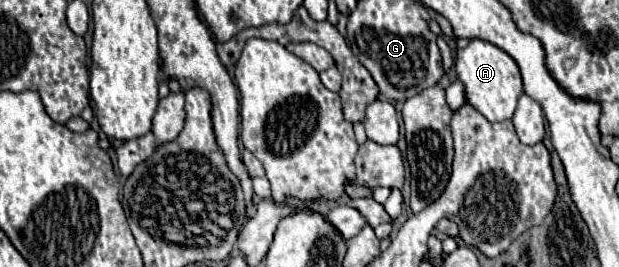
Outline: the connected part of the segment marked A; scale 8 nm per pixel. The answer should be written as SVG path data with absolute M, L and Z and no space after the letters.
M472 39L466 49L458 49L456 71L458 79L466 87L466 101L488 121L504 121L514 115L516 103L524 93L524 85L516 61L506 51L484 39Z

